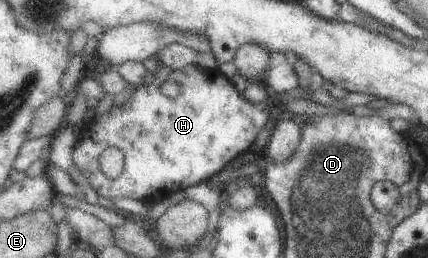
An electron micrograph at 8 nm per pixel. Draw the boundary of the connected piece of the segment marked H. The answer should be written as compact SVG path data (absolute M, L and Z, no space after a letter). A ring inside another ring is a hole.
M196 64L184 66L180 70L160 68L158 74L151 75L142 86L130 91L130 98L121 107L112 107L110 112L98 116L96 120L84 122L85 127L72 150L72 162L100 196L108 199L134 199L146 204L157 202L166 195L208 181L225 170L242 152L253 147L256 136L271 117L272 101L253 103L244 98L242 93L218 68L210 69ZM167 81L176 82L180 86L180 94L176 98L160 92L160 86ZM108 148L118 148L124 154L124 169L114 179L104 176L100 170L100 156Z

